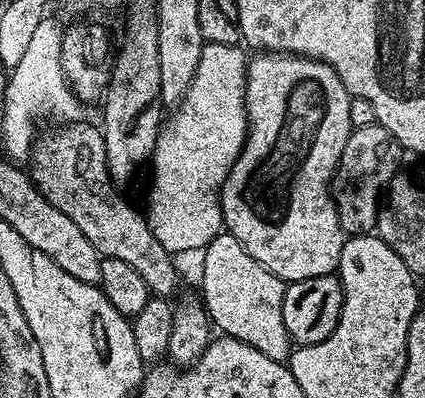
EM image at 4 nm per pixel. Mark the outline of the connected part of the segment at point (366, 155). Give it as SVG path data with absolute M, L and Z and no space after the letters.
M378 124L352 129L341 154L335 177L331 179L331 197L335 199L335 211L348 235L366 234L376 229L381 209L381 199L389 183L400 173L397 139L384 126Z

